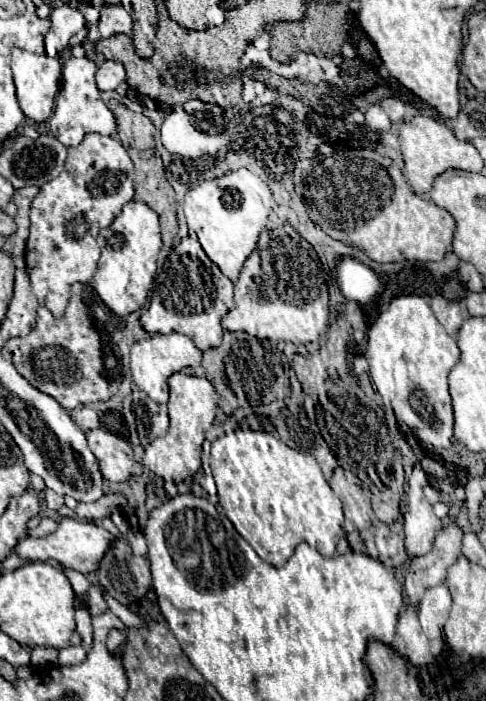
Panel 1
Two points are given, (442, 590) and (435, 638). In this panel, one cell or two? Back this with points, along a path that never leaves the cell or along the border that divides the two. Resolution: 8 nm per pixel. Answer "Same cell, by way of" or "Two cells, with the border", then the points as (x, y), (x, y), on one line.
Same cell, by way of (440, 614)

